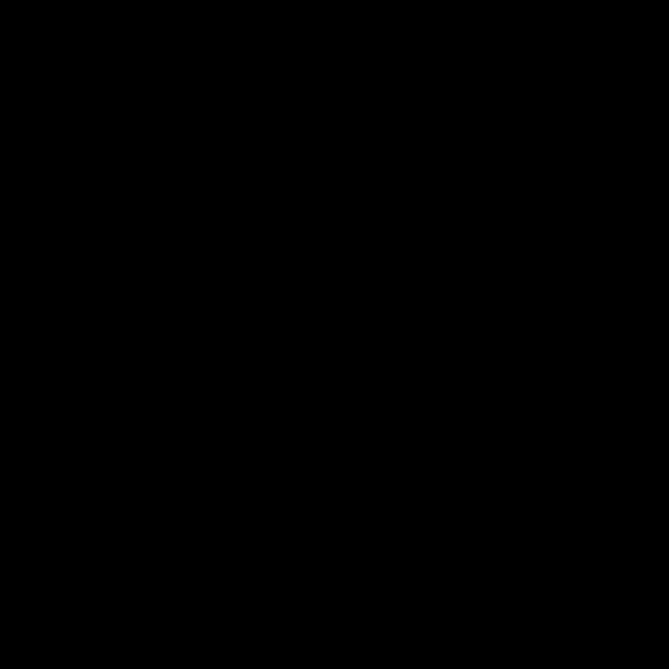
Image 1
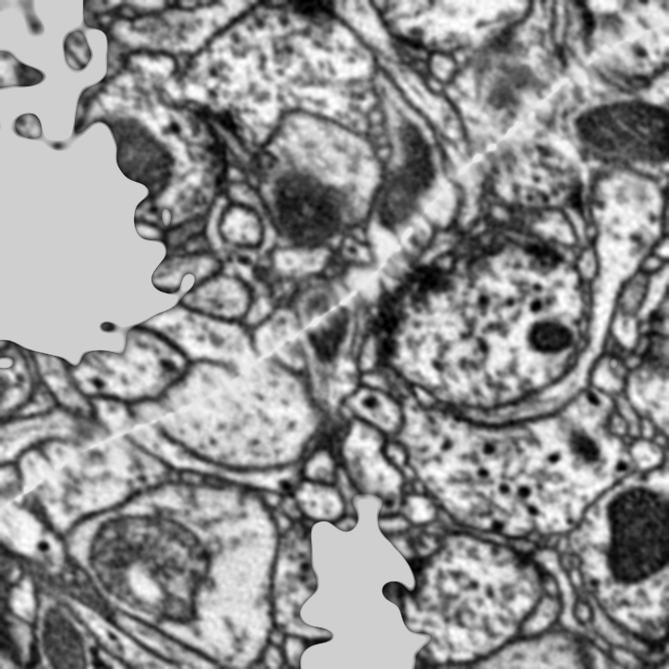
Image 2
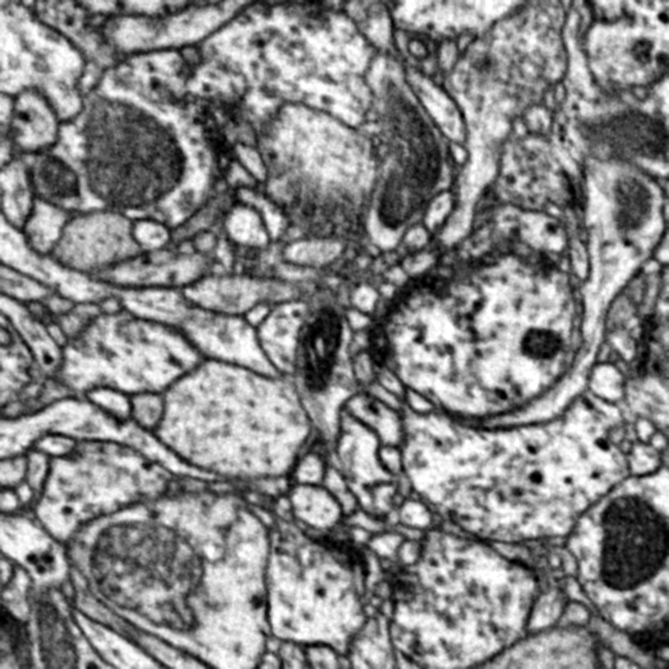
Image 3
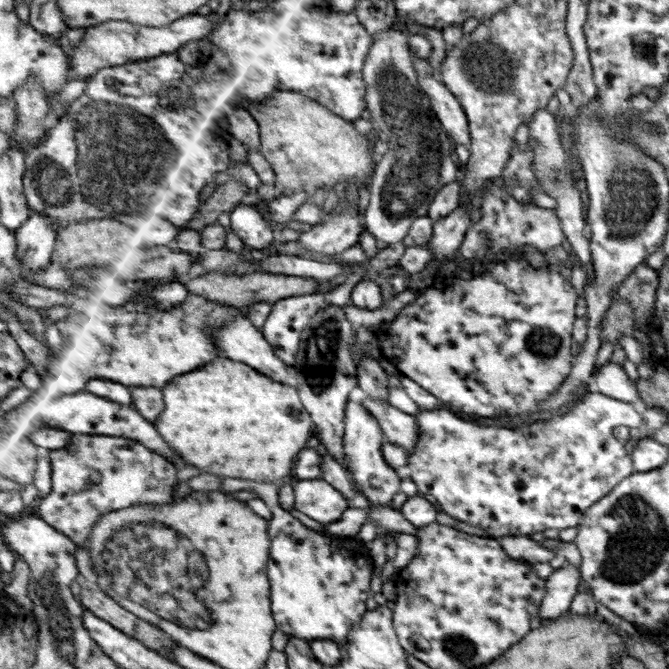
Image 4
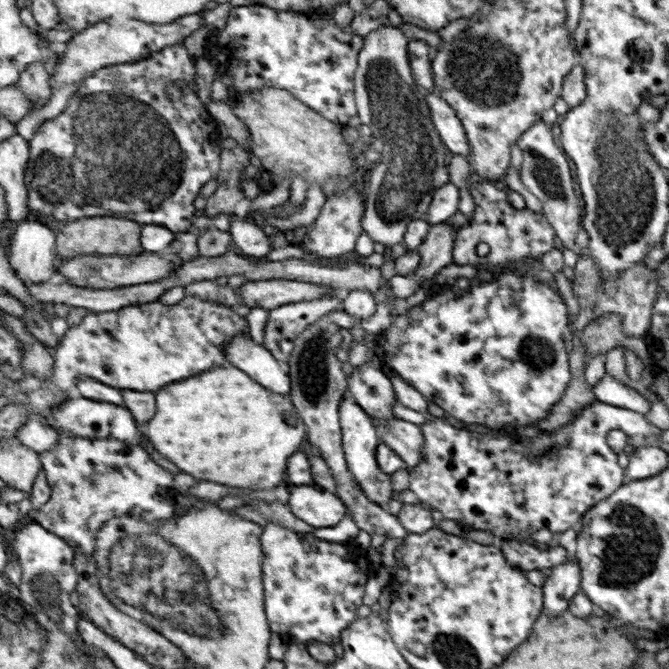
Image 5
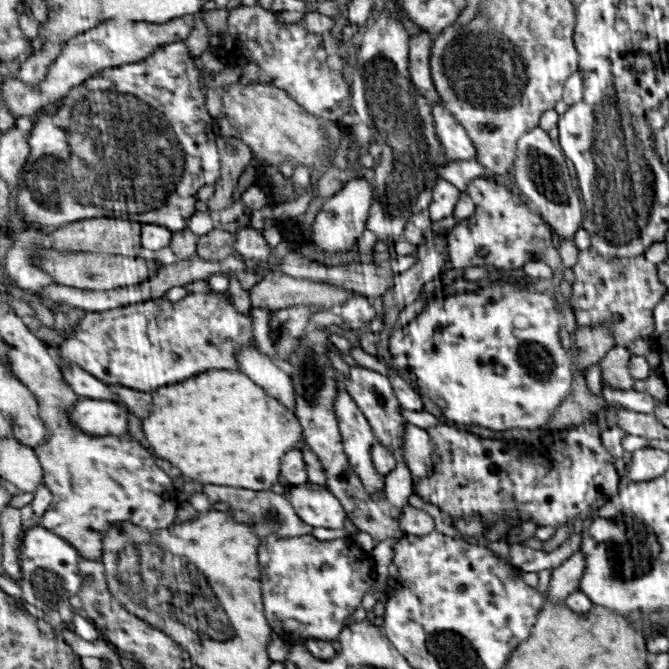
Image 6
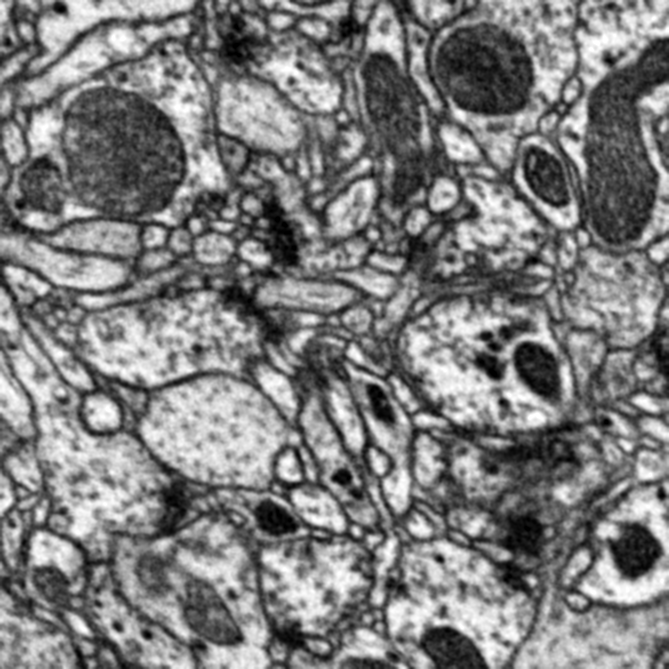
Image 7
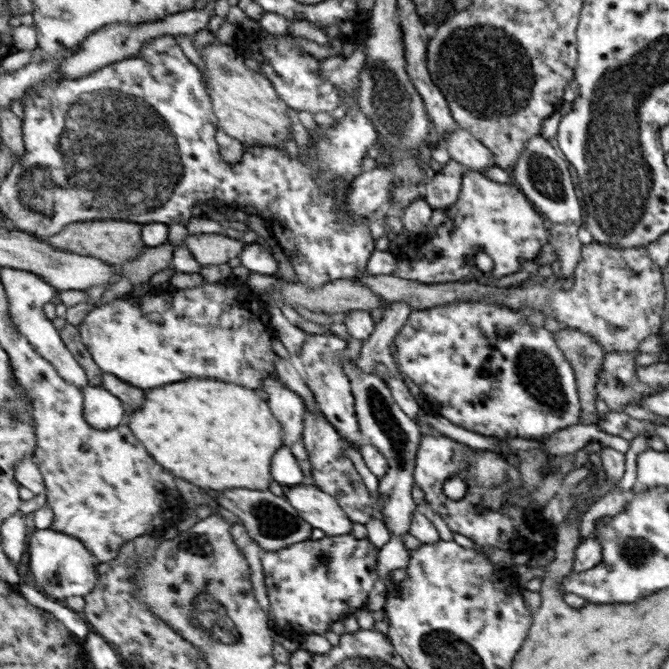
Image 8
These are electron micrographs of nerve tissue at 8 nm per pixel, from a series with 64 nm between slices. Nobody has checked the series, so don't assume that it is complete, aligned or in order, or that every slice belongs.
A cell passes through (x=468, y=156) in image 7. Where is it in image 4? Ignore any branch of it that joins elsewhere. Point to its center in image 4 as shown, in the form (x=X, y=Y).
(x=453, y=119)

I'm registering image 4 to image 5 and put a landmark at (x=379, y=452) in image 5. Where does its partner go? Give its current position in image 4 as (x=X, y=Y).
(x=383, y=447)

